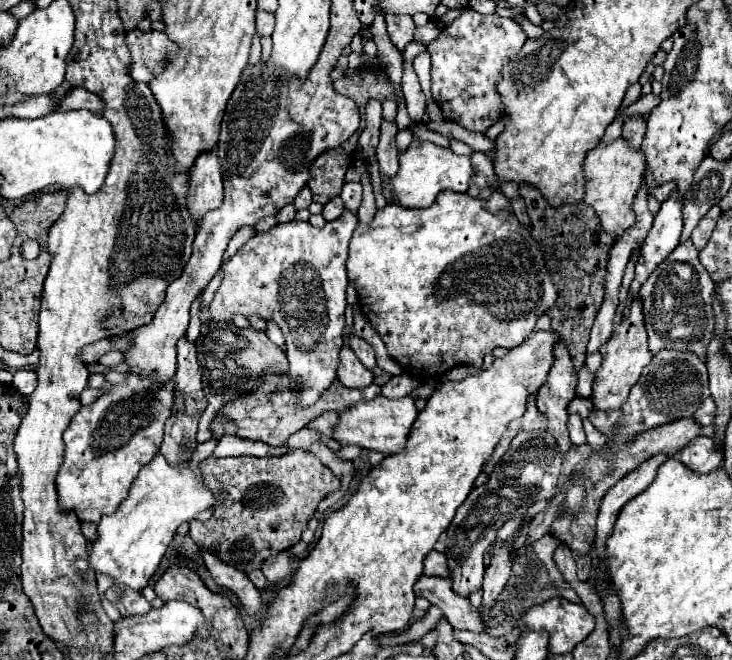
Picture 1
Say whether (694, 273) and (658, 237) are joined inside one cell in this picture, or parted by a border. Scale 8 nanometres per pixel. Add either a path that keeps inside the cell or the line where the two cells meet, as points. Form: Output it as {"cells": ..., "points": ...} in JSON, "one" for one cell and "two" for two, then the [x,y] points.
{"cells":"two","points":[[639,294],[641,285],[647,280],[647,277],[651,275],[661,261],[664,261],[680,245],[680,242]]}

